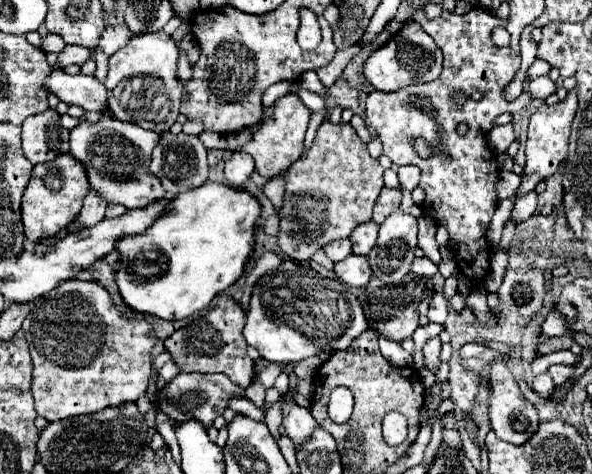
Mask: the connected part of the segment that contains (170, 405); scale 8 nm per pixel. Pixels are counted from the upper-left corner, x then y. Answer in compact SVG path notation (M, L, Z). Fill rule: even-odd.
M197 372L195 374L177 374L171 382L165 384L163 392L157 394L155 408L157 408L157 412L165 414L167 418L171 416L169 420L173 424L197 420L203 424L205 430L209 430L213 426L213 420L227 410L229 400L235 396L245 398L245 390L239 388L237 384L233 384L229 380L229 376L225 376L225 374L197 374Z

